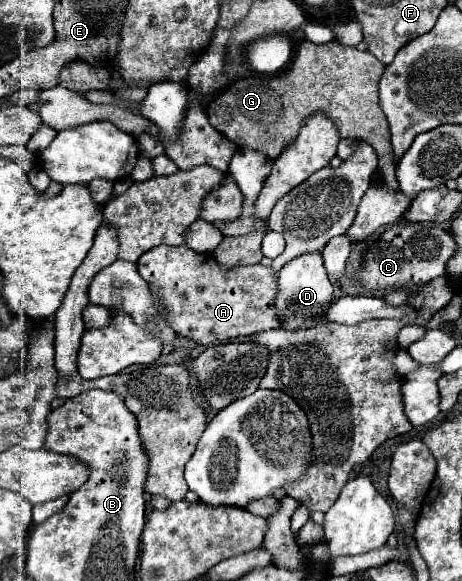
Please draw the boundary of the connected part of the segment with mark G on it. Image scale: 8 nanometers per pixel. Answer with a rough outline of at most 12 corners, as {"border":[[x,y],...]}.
{"border":[[306,40],[286,72],[208,102],[238,148],[276,160],[320,112],[368,142],[394,180],[378,104],[384,64]]}

